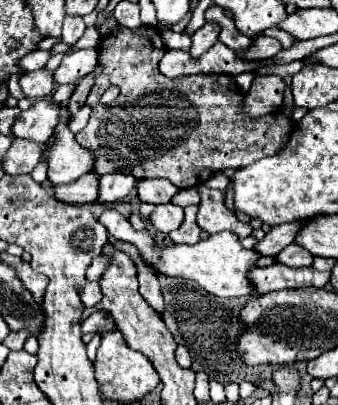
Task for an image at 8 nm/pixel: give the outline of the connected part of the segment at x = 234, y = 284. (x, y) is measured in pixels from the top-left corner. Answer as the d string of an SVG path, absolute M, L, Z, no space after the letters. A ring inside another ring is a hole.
M105 209L99 217L99 223L105 225L105 229L121 241L129 241L137 245L141 257L145 263L153 267L153 271L171 275L171 277L185 277L197 281L207 293L217 297L243 297L253 293L253 285L249 285L249 269L257 267L257 261L261 255L257 255L255 249L245 249L239 243L239 237L231 231L221 231L215 235L209 235L209 239L199 241L195 245L173 245L165 249L157 249L153 243L153 237L143 229L135 231L131 223L115 209Z

